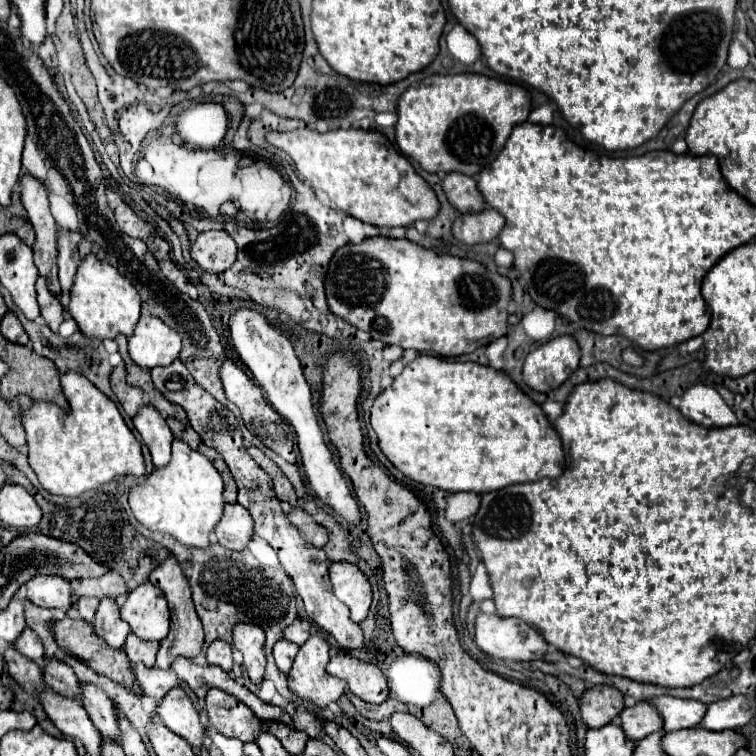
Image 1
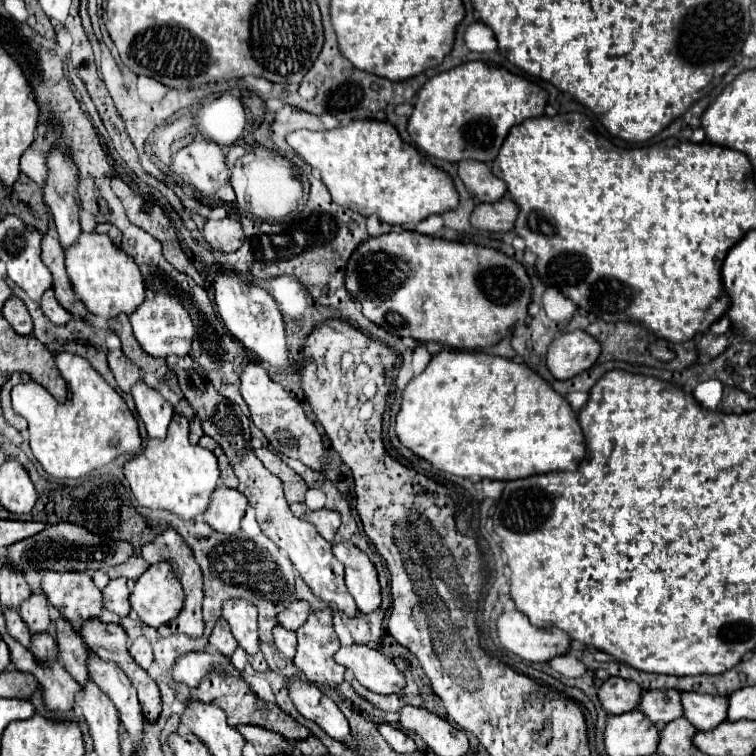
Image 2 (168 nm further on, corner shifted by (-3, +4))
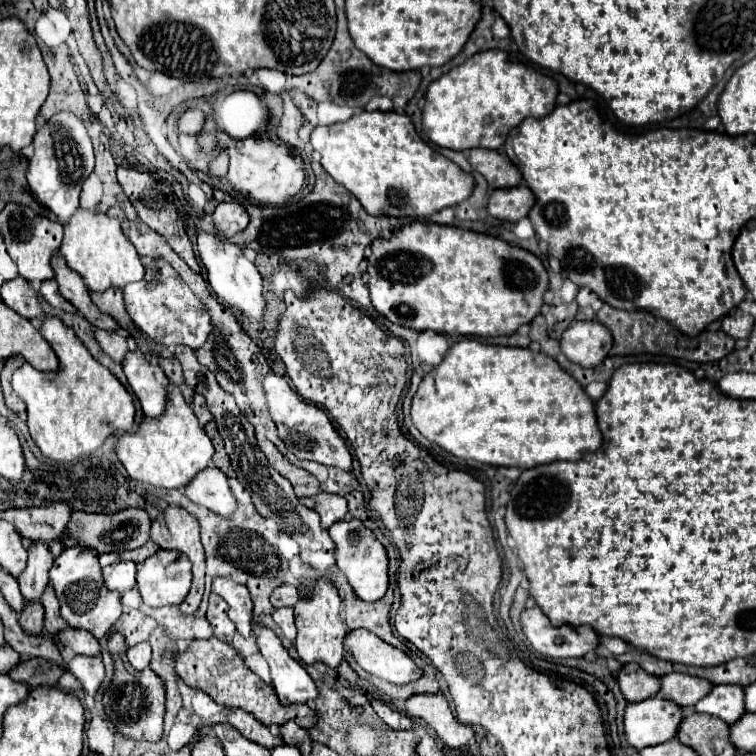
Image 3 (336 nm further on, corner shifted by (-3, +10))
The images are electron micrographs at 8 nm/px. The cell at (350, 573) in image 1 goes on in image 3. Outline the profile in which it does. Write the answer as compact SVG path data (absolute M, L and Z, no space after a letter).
M346 518L346 520L332 524L330 538L336 544L338 568L348 578L356 596L362 598L364 602L380 600L388 588L388 558L386 558L384 546L374 538L374 534L370 530L364 528L364 524L360 520L354 520L354 518Z

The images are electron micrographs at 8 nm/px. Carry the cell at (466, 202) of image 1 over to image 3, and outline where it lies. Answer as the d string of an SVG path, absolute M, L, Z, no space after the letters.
M474 148L470 150L470 164L472 170L480 172L490 188L510 188L518 186L522 182L522 176L518 168L502 154L494 150L484 150L484 148Z

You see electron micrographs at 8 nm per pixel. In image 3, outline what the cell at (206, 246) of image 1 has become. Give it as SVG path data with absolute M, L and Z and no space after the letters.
M222 202L216 206L212 214L214 226L220 236L232 238L234 234L242 232L248 226L248 214L242 204L238 202Z

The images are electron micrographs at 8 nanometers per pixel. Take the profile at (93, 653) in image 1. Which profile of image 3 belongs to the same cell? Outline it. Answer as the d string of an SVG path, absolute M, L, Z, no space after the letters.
M112 632L108 636L108 652L114 660L114 680L106 692L104 708L110 722L116 730L134 740L158 742L162 738L162 720L164 720L164 682L152 672L152 668L134 670L126 658L126 640L122 634Z

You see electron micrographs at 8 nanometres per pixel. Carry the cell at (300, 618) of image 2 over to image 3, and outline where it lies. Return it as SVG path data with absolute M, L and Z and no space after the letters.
M284 584L276 588L270 596L270 602L274 608L284 608L284 606L296 606L298 602L298 588L292 584Z

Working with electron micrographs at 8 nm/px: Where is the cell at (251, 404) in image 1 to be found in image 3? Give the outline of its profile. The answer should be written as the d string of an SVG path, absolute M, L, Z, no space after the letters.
M268 374L262 382L264 386L264 394L266 394L266 404L268 404L268 412L276 424L278 436L284 440L284 444L288 446L288 450L292 454L296 454L300 460L314 460L326 466L338 466L346 472L350 472L352 468L352 456L350 450L346 446L346 442L342 440L342 436L334 430L330 418L314 404L302 400L282 376L276 374Z

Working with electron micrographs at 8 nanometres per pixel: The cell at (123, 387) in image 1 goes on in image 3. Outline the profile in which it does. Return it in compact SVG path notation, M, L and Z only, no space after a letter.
M94 328L94 336L96 336L100 348L110 358L114 358L114 362L124 362L126 354L128 354L128 342L126 342L126 338L122 338L120 334L114 334L114 332L98 330L98 328Z

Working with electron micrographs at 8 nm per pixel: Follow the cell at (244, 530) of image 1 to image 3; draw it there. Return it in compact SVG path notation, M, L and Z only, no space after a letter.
M208 466L206 470L202 470L184 488L184 494L198 506L206 506L220 516L230 516L236 510L236 498L230 490L228 478L216 466Z

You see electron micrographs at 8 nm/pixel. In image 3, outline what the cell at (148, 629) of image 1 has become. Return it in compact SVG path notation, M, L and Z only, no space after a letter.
M158 550L146 562L138 564L136 580L144 604L152 608L178 606L190 592L190 562L180 552Z

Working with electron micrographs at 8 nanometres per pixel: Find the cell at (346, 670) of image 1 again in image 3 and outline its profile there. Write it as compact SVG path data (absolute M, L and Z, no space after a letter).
M358 628L346 634L344 644L348 646L354 660L372 676L378 676L392 684L410 684L422 676L422 670L402 650L386 644L376 634Z

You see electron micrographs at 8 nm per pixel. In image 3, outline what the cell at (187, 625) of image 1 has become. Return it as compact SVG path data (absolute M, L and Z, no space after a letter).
M168 506L164 512L158 514L158 518L152 522L152 530L150 530L150 540L156 542L162 550L178 550L182 554L188 556L188 560L192 562L192 588L186 596L186 600L180 604L180 612L182 614L194 614L202 602L202 594L204 594L204 548L200 544L200 526L198 520L194 516L190 516L184 508L178 506Z

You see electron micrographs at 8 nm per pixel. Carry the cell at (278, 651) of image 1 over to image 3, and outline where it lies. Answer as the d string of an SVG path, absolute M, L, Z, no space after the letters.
M278 608L278 610L274 610L272 618L274 618L274 622L280 626L282 634L284 634L284 636L286 636L290 642L294 642L294 638L296 638L294 610L292 610L292 608Z

